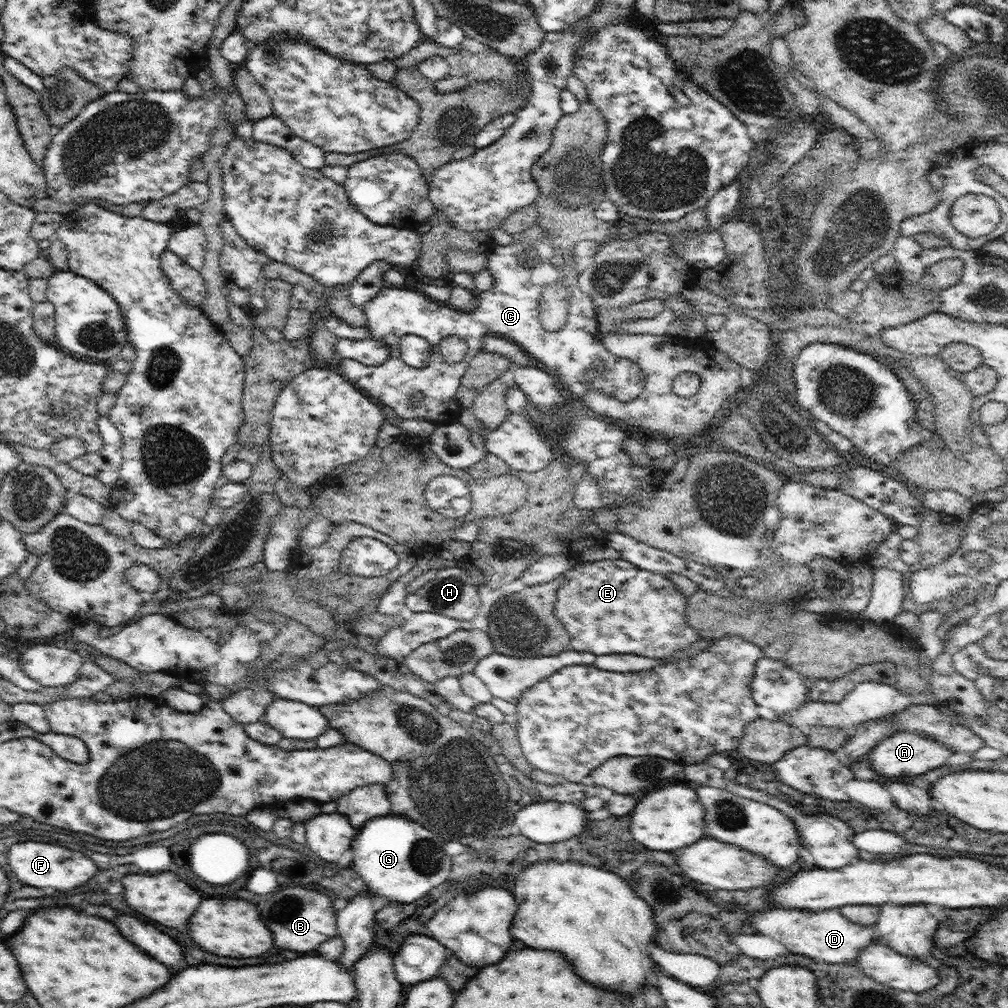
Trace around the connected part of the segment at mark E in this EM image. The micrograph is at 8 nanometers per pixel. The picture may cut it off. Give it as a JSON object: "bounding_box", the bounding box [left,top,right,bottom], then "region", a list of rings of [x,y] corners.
{"bounding_box":[555,558,701,659],"region":[[[619,558],[576,563],[568,572],[562,574],[560,579],[563,581],[557,590],[555,615],[571,636],[571,648],[574,650],[591,652],[596,656],[616,652],[654,659],[668,658],[701,639],[699,632],[687,623],[687,596],[683,596],[663,574],[638,568],[635,564]]]}

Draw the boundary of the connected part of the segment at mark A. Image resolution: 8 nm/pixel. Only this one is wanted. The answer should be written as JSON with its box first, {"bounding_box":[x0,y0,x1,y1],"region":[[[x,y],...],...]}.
{"bounding_box":[869,730,952,778],"region":[[[908,730],[896,731],[880,740],[877,746],[869,752],[870,770],[884,774],[884,776],[890,776],[890,778],[900,778],[904,774],[918,776],[918,774],[925,774],[930,768],[945,765],[952,753],[949,748],[944,747],[934,738],[928,738],[923,734],[916,734]]]}

